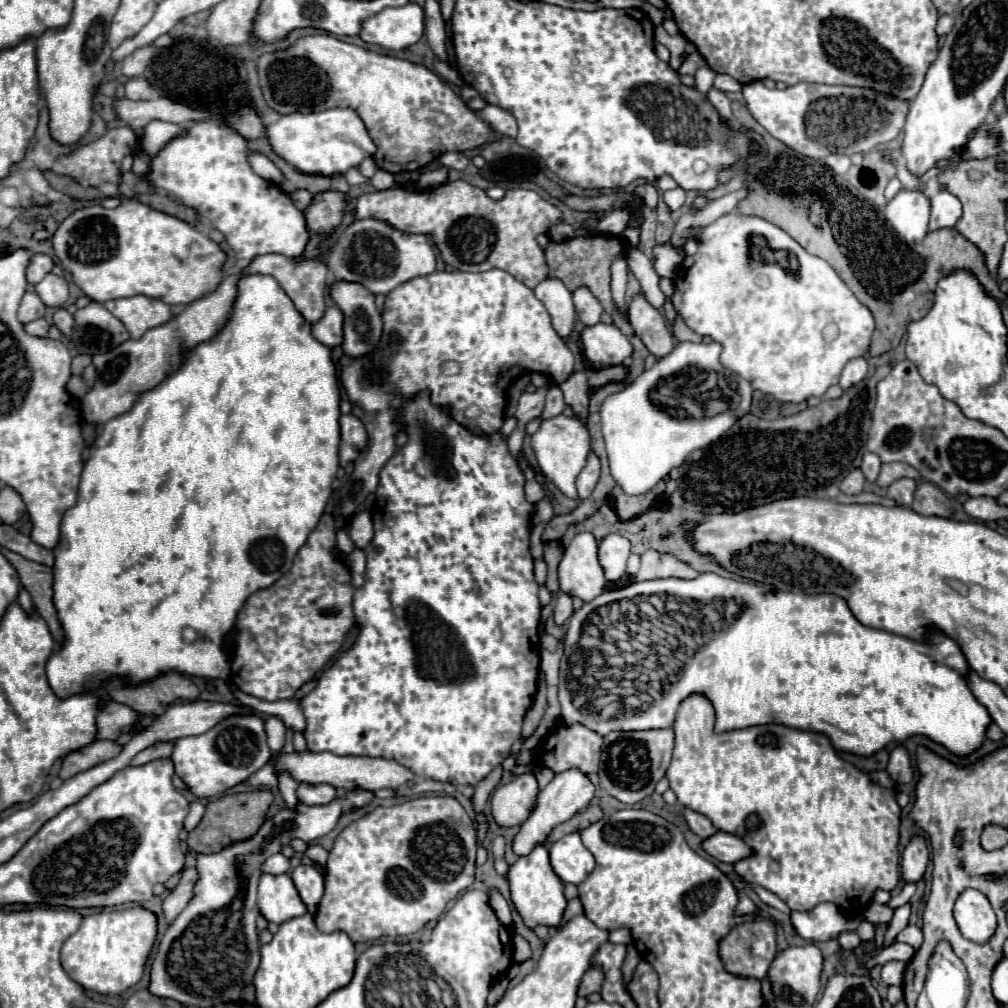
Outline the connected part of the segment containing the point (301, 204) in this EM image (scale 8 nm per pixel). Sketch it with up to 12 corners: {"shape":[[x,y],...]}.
{"shape":[[294,190],[290,194],[294,206],[304,210],[312,204],[308,190]]}

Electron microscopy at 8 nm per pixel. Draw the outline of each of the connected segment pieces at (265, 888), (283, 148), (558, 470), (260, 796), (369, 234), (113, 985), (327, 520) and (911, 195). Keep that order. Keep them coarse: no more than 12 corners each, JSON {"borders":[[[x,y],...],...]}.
{"borders":[[[262,874],[258,908],[274,924],[308,912],[290,874]],[[352,108],[280,116],[274,152],[304,174],[344,174],[376,152]],[[574,416],[544,420],[532,450],[546,480],[578,500],[574,480],[590,452]],[[268,790],[206,806],[188,848],[214,854],[252,838],[272,804]],[[368,218],[342,230],[328,268],[388,294],[432,274],[428,236]],[[156,914],[86,916],[62,946],[66,974],[120,994],[142,978]],[[324,514],[236,620],[242,692],[294,698],[354,624]],[[900,190],[884,216],[906,244],[928,234],[928,198]]]}

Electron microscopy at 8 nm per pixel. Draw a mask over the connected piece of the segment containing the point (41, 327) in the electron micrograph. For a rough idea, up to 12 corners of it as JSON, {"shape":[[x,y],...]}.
{"shape":[[44,318],[24,324],[30,336],[48,336]]}

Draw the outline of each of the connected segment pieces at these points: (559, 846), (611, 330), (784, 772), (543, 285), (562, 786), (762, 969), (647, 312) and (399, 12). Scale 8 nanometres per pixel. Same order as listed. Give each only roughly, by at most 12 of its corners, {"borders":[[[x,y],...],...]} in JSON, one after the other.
{"borders":[[[580,832],[548,846],[562,882],[580,884],[594,870],[594,856]],[[614,324],[584,326],[592,368],[622,364],[632,344]],[[682,700],[666,778],[750,884],[860,914],[898,884],[900,806],[782,724]],[[546,278],[534,294],[552,316],[554,330],[566,338],[576,310],[570,290]],[[578,768],[556,774],[514,838],[514,852],[544,844],[554,826],[594,798]],[[776,924],[734,926],[718,944],[724,970],[764,980],[776,956]],[[642,292],[628,304],[628,322],[656,358],[674,348],[660,310]],[[416,2],[384,8],[364,22],[360,38],[402,50],[424,36]]]}

